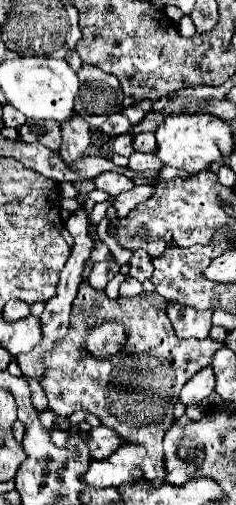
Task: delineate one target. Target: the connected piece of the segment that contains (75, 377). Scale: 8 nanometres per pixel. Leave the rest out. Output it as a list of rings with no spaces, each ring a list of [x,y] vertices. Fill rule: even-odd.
[[[82,284],[78,290],[78,296],[72,304],[72,326],[68,336],[56,344],[56,348],[44,356],[46,362],[46,374],[40,380],[48,402],[50,402],[50,410],[54,410],[60,416],[70,416],[76,410],[88,410],[92,414],[96,414],[100,418],[100,422],[106,428],[112,428],[120,440],[124,440],[124,444],[136,444],[146,448],[148,456],[146,456],[146,464],[140,464],[142,472],[144,472],[144,480],[150,482],[152,488],[158,488],[160,484],[164,484],[166,478],[166,468],[164,468],[164,452],[162,452],[162,438],[166,434],[166,430],[172,426],[172,406],[178,400],[178,394],[182,390],[182,386],[192,378],[193,375],[206,366],[212,366],[212,361],[216,350],[220,348],[220,342],[214,342],[212,338],[206,340],[180,340],[176,338],[172,324],[166,316],[166,300],[162,296],[154,294],[146,294],[142,292],[136,298],[126,298],[126,302],[120,300],[108,300],[106,294],[102,290],[94,290],[88,284]],[[104,320],[118,320],[124,324],[126,330],[126,342],[124,348],[110,358],[94,358],[86,346],[84,346],[84,334],[98,326]]]

